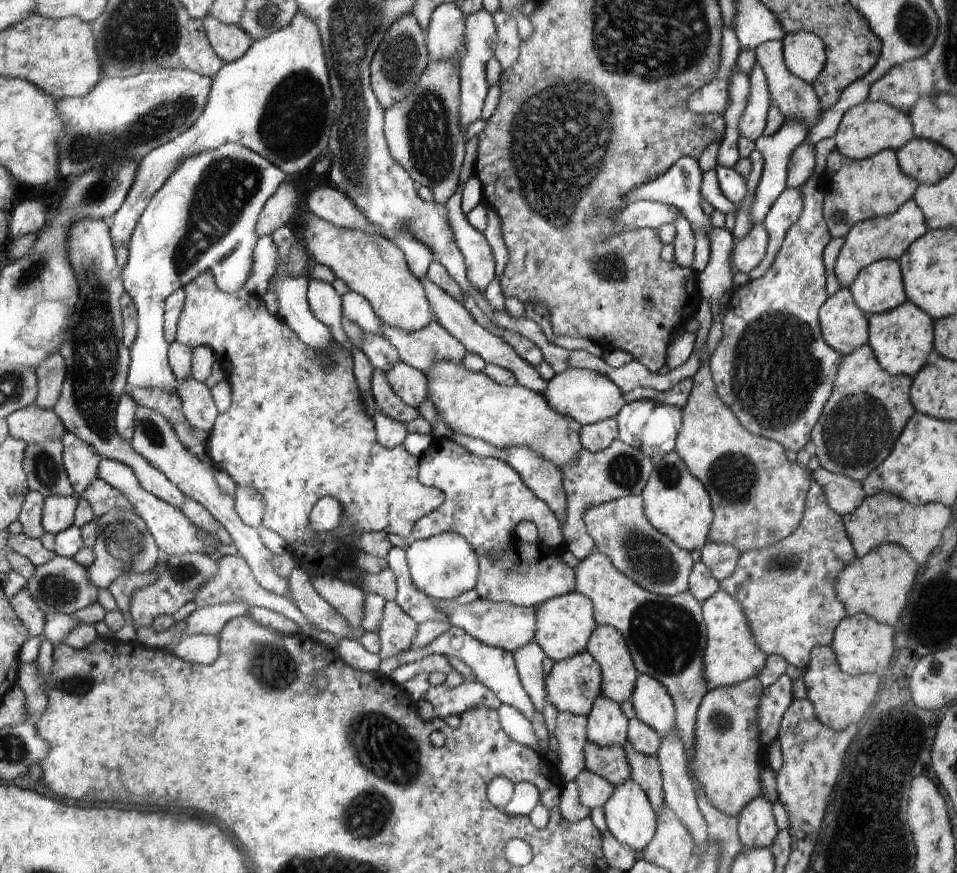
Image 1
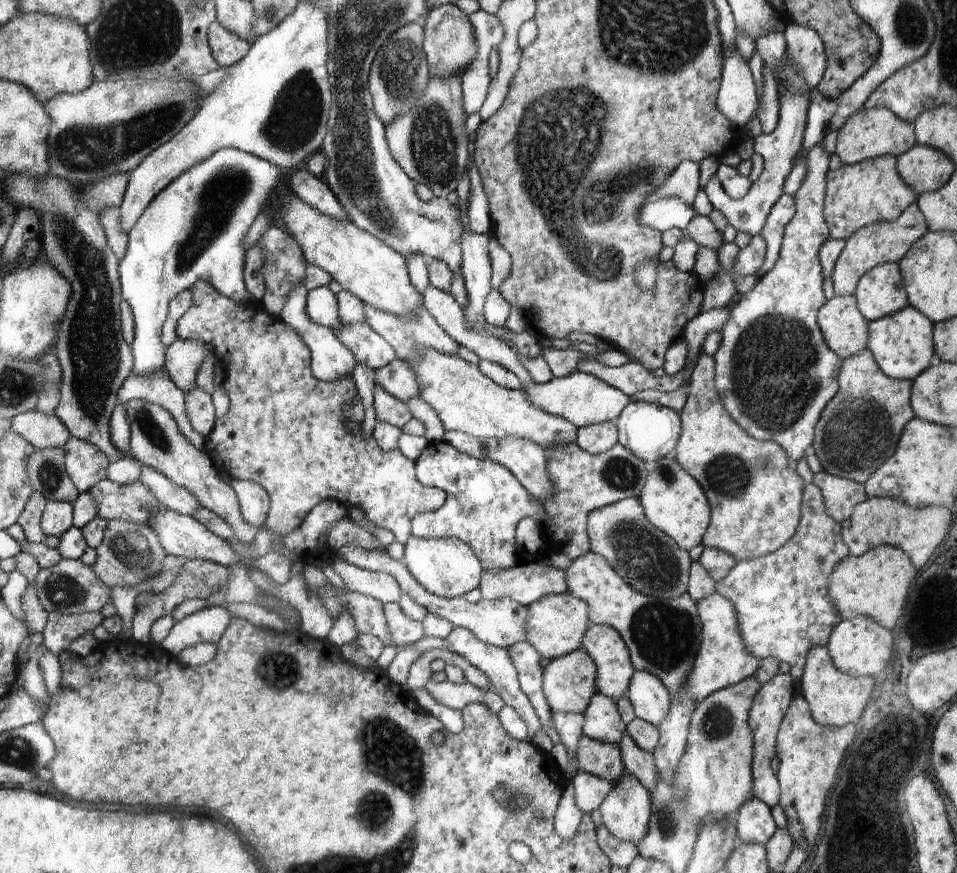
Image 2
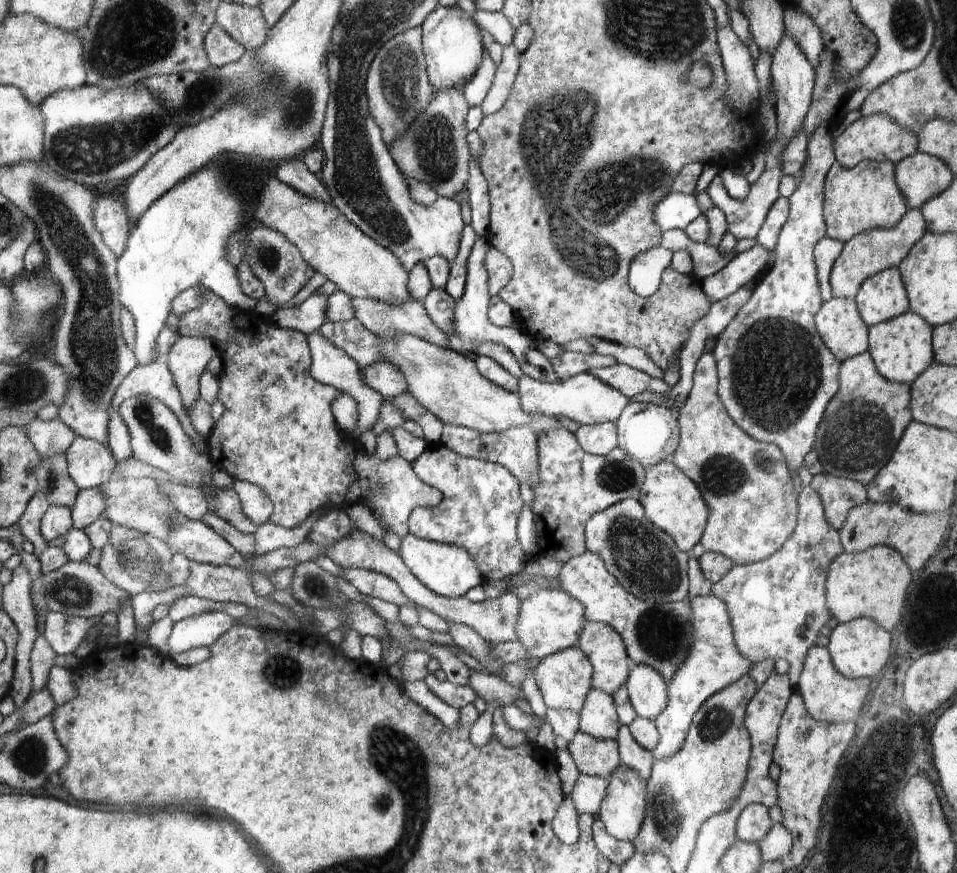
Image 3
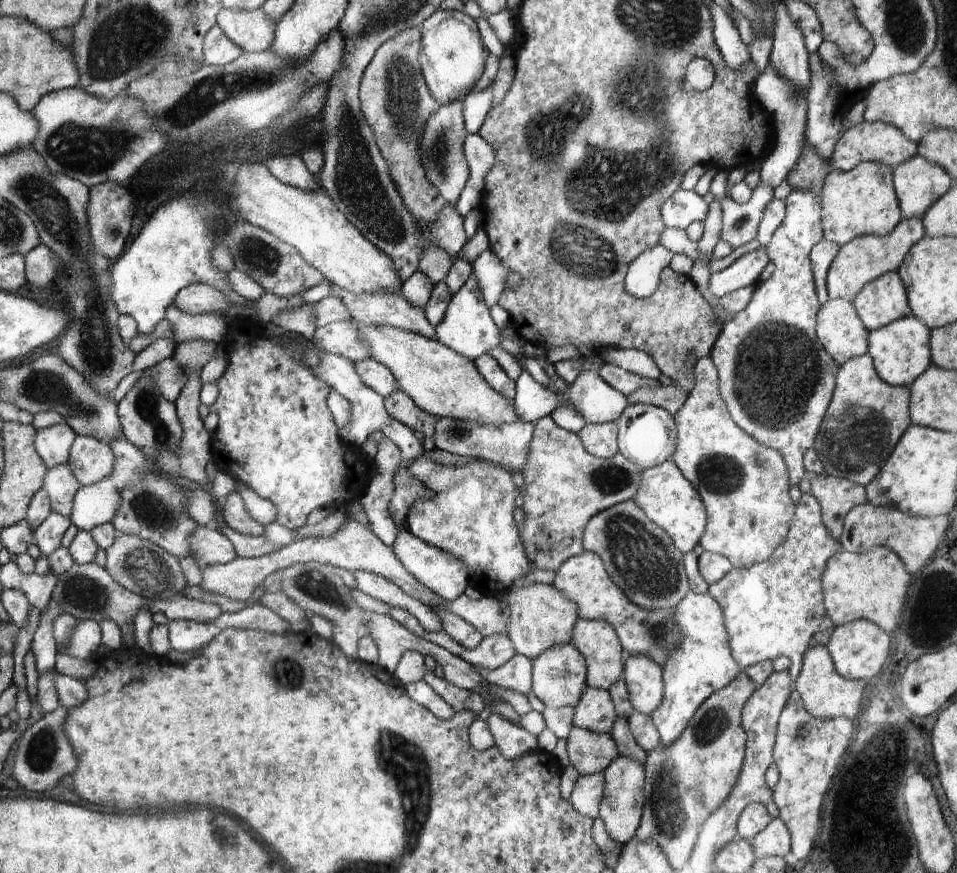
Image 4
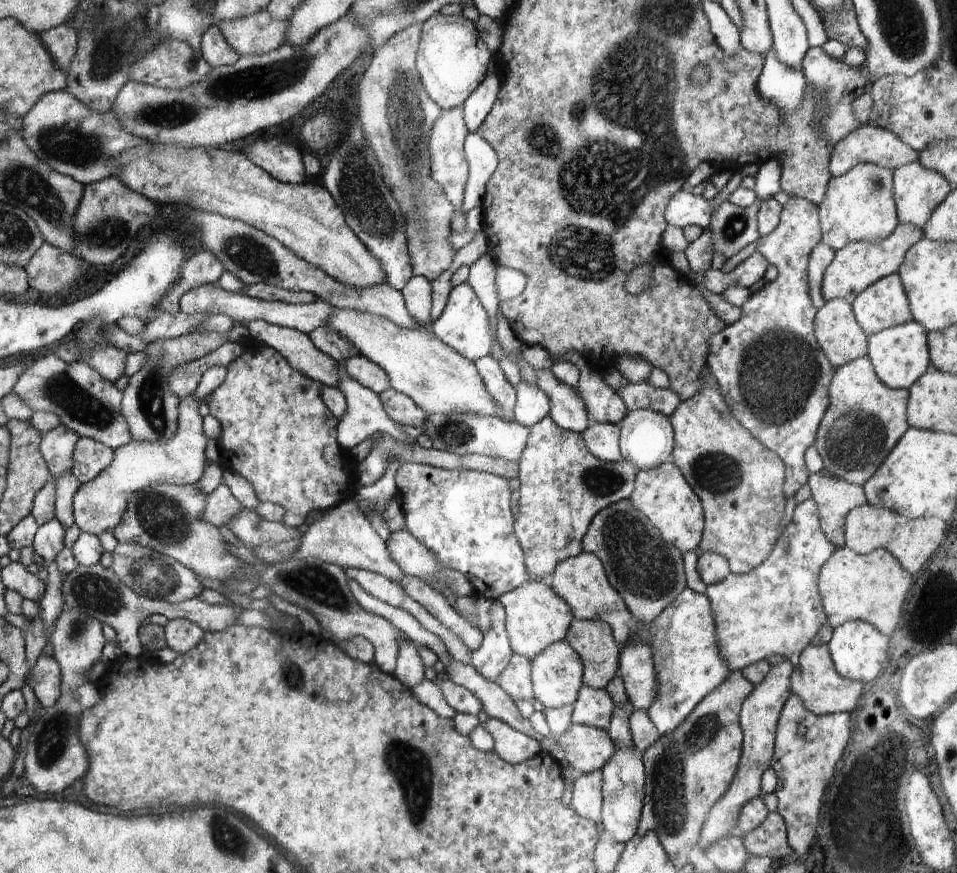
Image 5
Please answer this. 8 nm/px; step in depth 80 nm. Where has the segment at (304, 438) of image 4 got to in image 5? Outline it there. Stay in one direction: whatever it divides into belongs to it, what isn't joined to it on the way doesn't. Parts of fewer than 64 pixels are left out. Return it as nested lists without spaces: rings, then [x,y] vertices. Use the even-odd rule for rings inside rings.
[[[253,337],[246,338],[246,340],[240,340],[240,346],[244,348],[244,354],[234,360],[232,364],[228,364],[226,368],[226,378],[224,382],[212,392],[212,398],[208,402],[209,415],[214,416],[222,428],[222,436],[218,438],[218,444],[220,446],[220,463],[219,466],[225,470],[231,470],[236,474],[240,474],[242,478],[254,486],[256,496],[261,502],[270,502],[278,504],[284,508],[284,517],[282,518],[282,524],[290,526],[291,528],[300,527],[306,522],[310,513],[314,511],[328,511],[332,508],[342,504],[342,501],[355,498],[358,485],[358,465],[360,462],[354,460],[354,456],[350,450],[342,449],[342,446],[336,440],[336,426],[338,426],[338,420],[334,418],[334,414],[324,406],[322,398],[320,398],[320,388],[324,387],[322,382],[311,380],[306,377],[304,373],[298,372],[294,369],[289,361],[280,353],[271,348],[261,344],[257,339]]]

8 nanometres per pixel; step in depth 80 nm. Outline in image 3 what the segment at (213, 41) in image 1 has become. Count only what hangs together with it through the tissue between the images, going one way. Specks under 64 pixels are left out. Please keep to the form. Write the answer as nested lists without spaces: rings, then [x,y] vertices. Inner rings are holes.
[[[216,25],[205,36],[205,51],[208,53],[209,63],[212,67],[224,67],[241,58],[248,50],[240,44],[225,29]]]

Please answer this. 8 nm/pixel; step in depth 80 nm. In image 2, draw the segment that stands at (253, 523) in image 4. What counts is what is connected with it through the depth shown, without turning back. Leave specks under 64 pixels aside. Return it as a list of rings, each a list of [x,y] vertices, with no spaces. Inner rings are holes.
[[[143,400],[128,401],[125,407],[132,432],[128,455],[142,465],[152,467],[169,477],[176,484],[182,485],[197,497],[202,508],[217,514],[233,528],[238,542],[252,547],[259,528],[245,520],[241,513],[240,501],[237,499],[237,493],[234,492],[233,487],[218,478],[217,469],[210,457],[204,451],[197,449],[181,433],[174,417],[165,408]]]

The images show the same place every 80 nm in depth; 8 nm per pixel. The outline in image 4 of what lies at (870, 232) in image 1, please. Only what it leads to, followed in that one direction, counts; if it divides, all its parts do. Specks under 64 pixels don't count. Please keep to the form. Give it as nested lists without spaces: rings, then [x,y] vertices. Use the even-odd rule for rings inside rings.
[[[902,219],[887,236],[863,235],[839,248],[827,273],[826,287],[829,299],[839,298],[853,302],[866,284],[890,272],[897,272],[910,248],[925,238],[922,219]]]

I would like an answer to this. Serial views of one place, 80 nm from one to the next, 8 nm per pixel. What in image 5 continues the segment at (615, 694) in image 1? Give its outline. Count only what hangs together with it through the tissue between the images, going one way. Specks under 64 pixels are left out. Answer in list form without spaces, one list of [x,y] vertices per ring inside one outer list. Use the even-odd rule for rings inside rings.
[[[573,619],[565,641],[580,656],[584,666],[583,685],[592,689],[605,689],[616,676],[620,666],[621,648],[614,641],[612,628],[606,622],[585,619]]]

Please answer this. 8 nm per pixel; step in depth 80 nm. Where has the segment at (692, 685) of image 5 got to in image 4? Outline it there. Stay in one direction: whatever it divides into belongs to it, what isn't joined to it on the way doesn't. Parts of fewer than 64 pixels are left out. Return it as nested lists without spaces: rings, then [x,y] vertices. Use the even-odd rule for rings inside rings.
[[[689,590],[674,608],[674,618],[682,629],[683,637],[661,668],[663,701],[650,716],[658,731],[660,745],[676,741],[698,707],[713,692],[730,684],[742,671],[730,652],[720,604],[709,592],[700,594]]]

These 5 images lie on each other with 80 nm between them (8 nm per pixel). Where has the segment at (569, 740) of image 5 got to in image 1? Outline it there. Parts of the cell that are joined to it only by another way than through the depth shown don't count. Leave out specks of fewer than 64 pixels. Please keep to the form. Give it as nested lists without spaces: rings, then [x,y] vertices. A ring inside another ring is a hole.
[[[586,741],[584,756],[585,768],[605,778],[612,786],[617,787],[630,779],[630,765],[622,747],[599,747]]]

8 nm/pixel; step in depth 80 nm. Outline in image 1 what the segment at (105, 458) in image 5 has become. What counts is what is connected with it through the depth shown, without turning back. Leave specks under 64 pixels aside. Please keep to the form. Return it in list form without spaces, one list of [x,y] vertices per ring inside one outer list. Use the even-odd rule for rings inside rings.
[[[68,430],[61,442],[64,444],[65,472],[79,498],[98,478],[98,465],[102,458],[90,444]]]

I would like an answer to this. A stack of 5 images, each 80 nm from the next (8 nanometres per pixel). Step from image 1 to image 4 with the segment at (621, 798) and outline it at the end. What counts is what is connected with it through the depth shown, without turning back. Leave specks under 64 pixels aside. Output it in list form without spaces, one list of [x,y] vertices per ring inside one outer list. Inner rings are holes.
[[[619,754],[602,772],[605,776],[605,785],[603,799],[599,806],[599,817],[603,820],[608,836],[620,845],[625,845],[635,838],[635,832],[641,821],[645,806],[644,769],[637,760],[628,759],[627,756]]]

